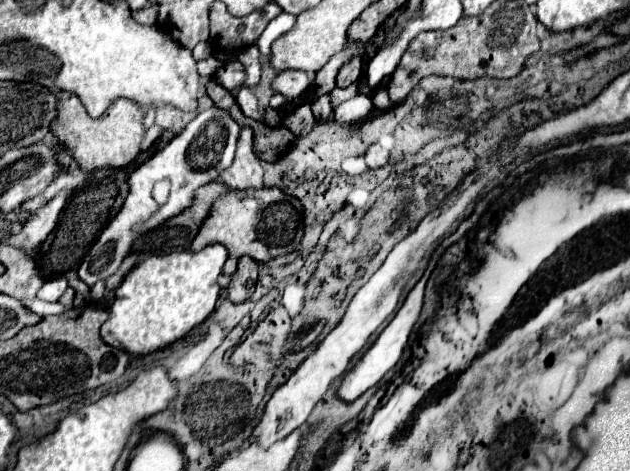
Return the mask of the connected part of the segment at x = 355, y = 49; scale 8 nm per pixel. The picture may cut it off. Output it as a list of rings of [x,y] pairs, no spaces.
[[[349,43],[341,53],[333,55],[333,59],[321,71],[317,71],[317,75],[315,75],[315,95],[313,95],[313,99],[319,99],[321,95],[331,93],[335,89],[335,75],[341,69],[341,65],[347,63],[353,53],[363,53],[363,51],[365,51],[365,45]]]

